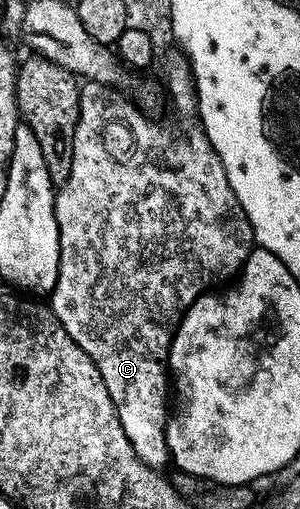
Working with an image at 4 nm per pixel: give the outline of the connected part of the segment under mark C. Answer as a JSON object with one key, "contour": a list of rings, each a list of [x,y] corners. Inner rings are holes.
{"contour":[[[178,57],[174,63],[174,76],[170,79],[170,95],[174,98],[174,107],[178,115],[186,119],[182,123],[182,135],[173,135],[166,127],[158,123],[149,123],[147,116],[140,110],[137,102],[125,99],[121,90],[109,87],[103,83],[83,82],[78,96],[78,124],[72,141],[72,169],[68,177],[57,188],[54,197],[56,209],[56,225],[60,233],[60,265],[58,280],[52,294],[49,296],[49,306],[53,307],[54,315],[62,322],[64,329],[72,337],[88,357],[100,369],[100,377],[104,377],[104,385],[114,402],[120,425],[132,441],[132,449],[149,467],[165,468],[165,463],[171,462],[170,449],[166,440],[166,421],[168,418],[168,360],[170,357],[170,342],[174,332],[178,330],[178,322],[182,320],[186,310],[198,300],[199,295],[215,285],[225,284],[233,280],[241,272],[250,256],[254,234],[252,225],[240,205],[236,201],[236,193],[232,193],[232,185],[228,185],[228,177],[224,173],[224,165],[220,157],[212,149],[206,132],[200,126],[198,114],[198,95],[194,92],[194,75],[190,72],[190,64],[185,58]]]}

